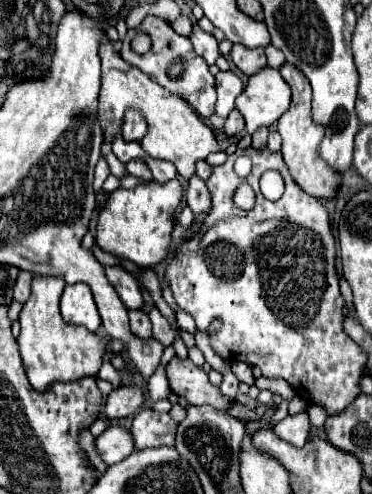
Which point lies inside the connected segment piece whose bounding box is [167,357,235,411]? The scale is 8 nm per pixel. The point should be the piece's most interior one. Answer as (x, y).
(190, 382)

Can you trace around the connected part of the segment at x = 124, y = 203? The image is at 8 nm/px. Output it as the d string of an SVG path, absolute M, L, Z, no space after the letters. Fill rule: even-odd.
M173 179L169 183L143 183L135 189L117 189L111 193L105 209L97 217L97 245L111 255L121 255L137 267L155 267L169 255L173 213L183 201L183 185Z

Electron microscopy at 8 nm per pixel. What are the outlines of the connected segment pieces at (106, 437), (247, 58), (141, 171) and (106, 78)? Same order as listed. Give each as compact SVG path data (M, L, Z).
M113 423L103 435L97 437L97 451L107 465L113 465L135 451L133 435L129 435L129 429L123 425Z
M233 45L231 49L231 59L233 63L247 75L255 75L261 67L267 67L267 57L265 57L265 51L263 49L247 49L247 47L241 47L241 45Z
M131 159L127 163L127 171L133 175L133 177L139 177L143 181L149 181L151 179L151 171L147 167L147 163L143 159Z
M107 37L101 41L101 71L103 71L101 75L103 85L99 95L99 121L103 125L107 143L111 143L113 135L121 131L125 109L137 109L145 115L149 123L149 133L141 141L143 151L149 157L171 161L183 179L189 181L195 175L197 161L205 159L209 153L221 151L213 131L205 123L201 123L193 131L193 109L179 95L165 91L165 87L151 81L141 69L123 61L121 55L113 51L113 43Z

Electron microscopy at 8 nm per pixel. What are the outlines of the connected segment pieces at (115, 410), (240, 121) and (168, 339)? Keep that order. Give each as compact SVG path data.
M123 385L115 389L105 403L105 417L107 419L125 419L133 413L137 413L145 403L145 393L137 385Z
M233 109L233 111L229 113L229 117L225 119L225 133L227 133L229 137L233 137L233 135L241 133L243 129L245 129L245 119L243 119L243 115L241 115L237 109Z
M153 307L151 311L149 311L149 319L151 319L151 323L153 323L153 337L157 339L157 341L161 341L165 347L169 347L173 341L175 341L175 329L173 329L173 325L171 325L171 321L169 319L165 319L161 313L159 313L159 309L157 307Z

